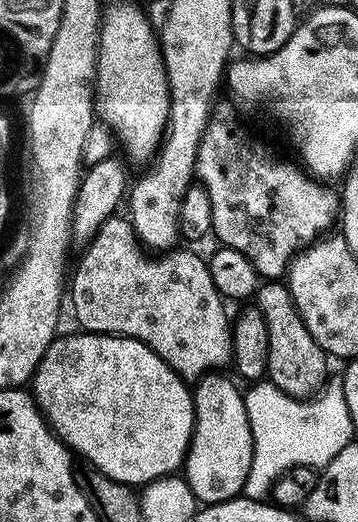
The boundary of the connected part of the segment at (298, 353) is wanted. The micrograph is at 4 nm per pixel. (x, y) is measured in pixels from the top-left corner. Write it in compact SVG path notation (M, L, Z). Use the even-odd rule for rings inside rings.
M280 281L261 282L254 296L254 303L259 307L268 330L267 378L278 389L282 389L287 395L293 395L295 399L315 396L329 378L330 359L320 348L318 341L310 337L310 329L306 329L287 286Z

